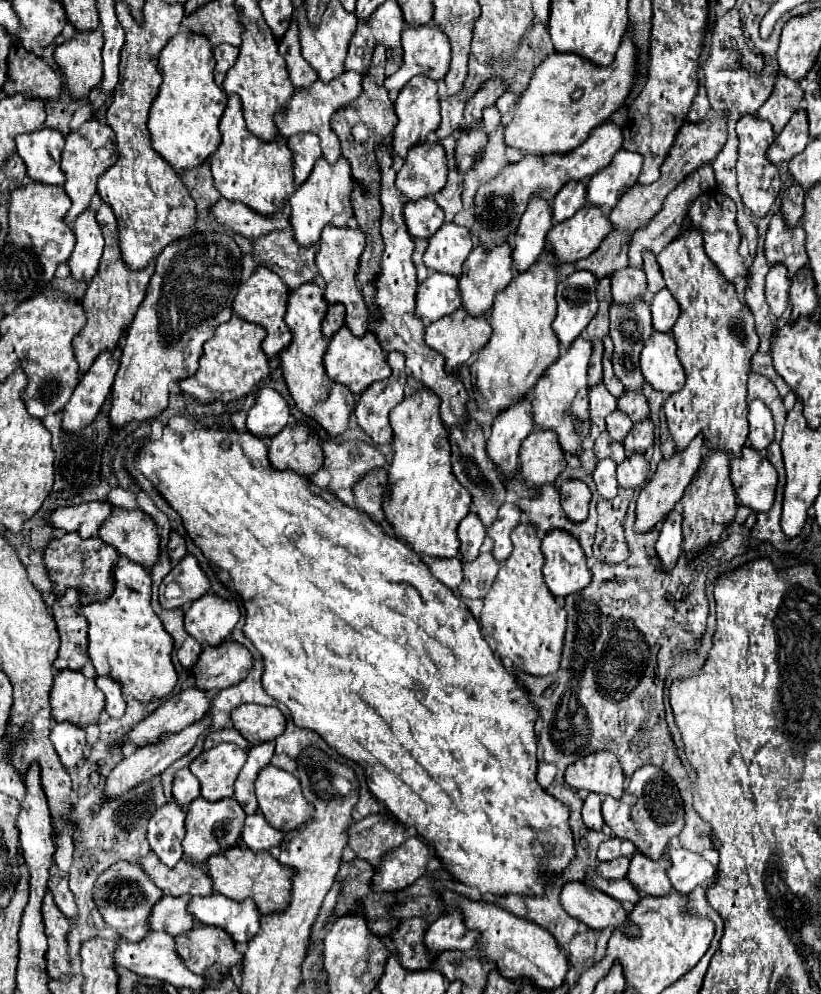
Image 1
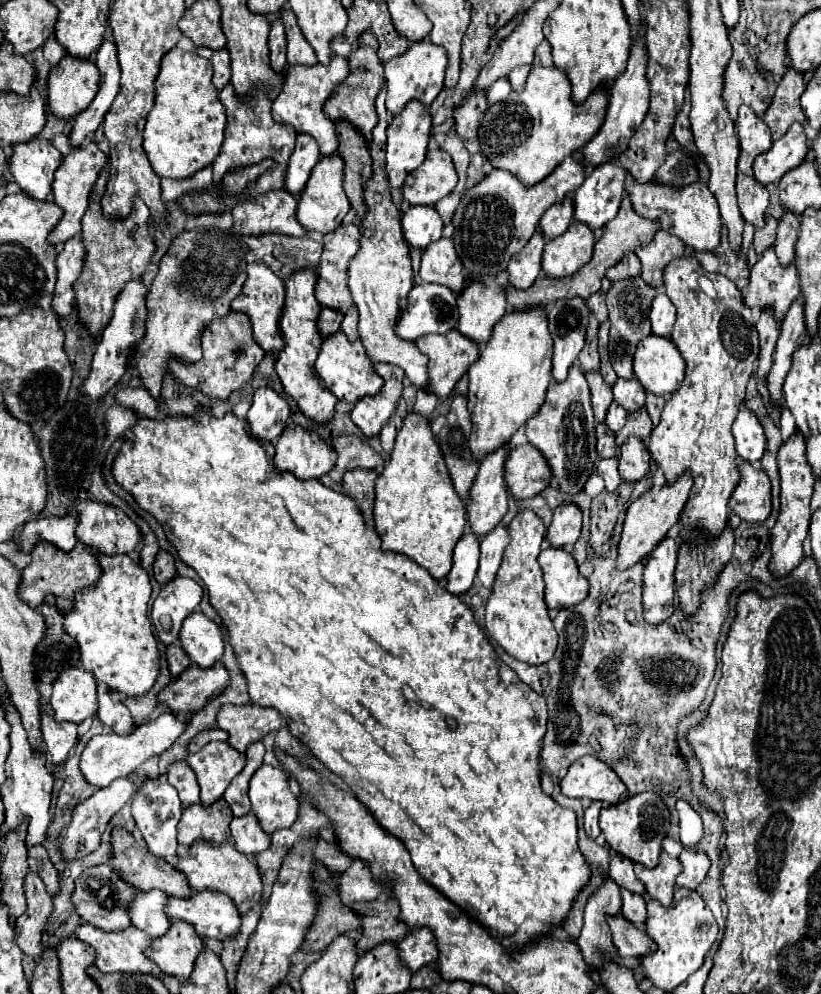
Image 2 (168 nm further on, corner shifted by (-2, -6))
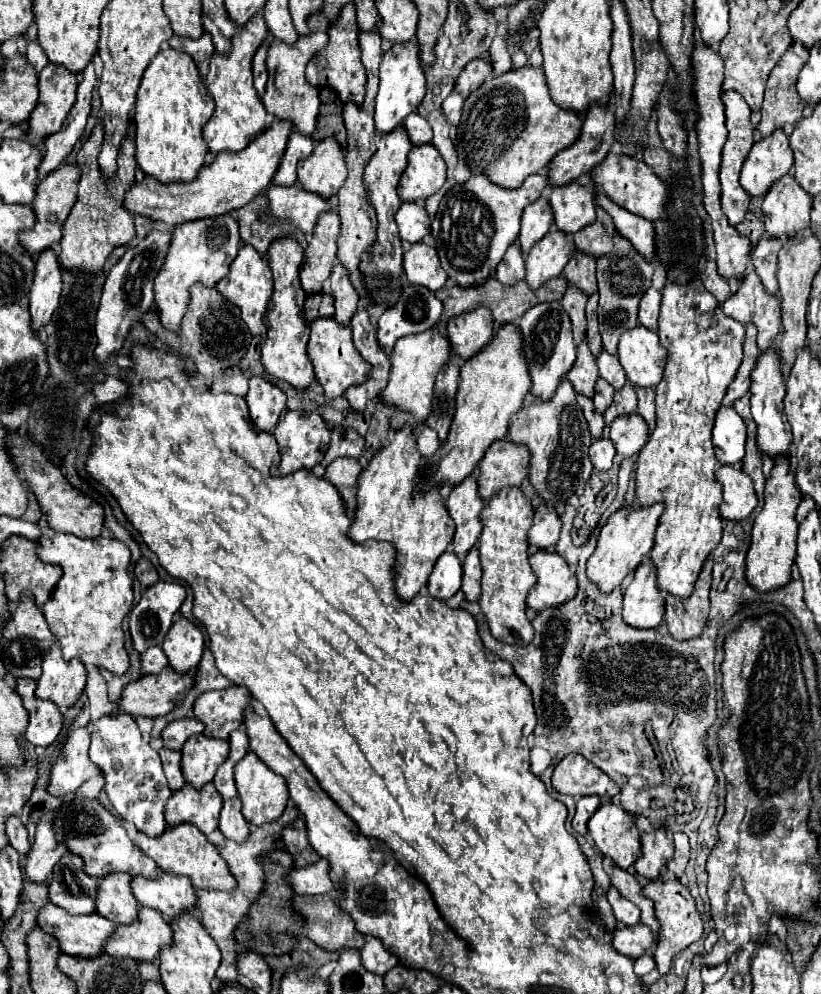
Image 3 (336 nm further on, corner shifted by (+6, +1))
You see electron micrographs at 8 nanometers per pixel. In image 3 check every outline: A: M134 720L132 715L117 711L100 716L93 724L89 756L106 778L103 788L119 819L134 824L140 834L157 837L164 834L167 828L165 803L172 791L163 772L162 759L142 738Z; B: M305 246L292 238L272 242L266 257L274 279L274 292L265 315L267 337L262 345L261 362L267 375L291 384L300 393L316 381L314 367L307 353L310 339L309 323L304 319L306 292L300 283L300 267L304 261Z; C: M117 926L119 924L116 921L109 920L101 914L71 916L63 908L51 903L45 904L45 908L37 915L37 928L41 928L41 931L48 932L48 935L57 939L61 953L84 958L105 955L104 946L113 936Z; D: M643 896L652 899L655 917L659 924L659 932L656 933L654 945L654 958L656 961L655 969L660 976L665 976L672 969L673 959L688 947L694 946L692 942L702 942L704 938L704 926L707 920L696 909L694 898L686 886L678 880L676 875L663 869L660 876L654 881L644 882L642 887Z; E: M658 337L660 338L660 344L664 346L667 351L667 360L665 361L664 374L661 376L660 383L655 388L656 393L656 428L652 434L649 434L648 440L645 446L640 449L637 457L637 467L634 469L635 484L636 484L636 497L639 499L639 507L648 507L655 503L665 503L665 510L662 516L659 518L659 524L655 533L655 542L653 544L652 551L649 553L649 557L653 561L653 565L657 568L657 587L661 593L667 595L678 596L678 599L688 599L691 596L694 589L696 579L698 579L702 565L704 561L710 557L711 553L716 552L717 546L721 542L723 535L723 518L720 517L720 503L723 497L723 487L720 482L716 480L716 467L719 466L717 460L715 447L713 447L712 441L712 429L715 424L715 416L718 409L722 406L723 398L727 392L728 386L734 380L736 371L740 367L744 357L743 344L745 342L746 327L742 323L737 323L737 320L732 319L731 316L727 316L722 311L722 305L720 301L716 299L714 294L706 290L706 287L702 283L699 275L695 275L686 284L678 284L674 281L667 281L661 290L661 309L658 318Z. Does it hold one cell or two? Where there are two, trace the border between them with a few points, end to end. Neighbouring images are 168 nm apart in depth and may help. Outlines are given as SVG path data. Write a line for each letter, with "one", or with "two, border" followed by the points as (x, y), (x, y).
A: one
B: one
C: one
D: one
E: one

